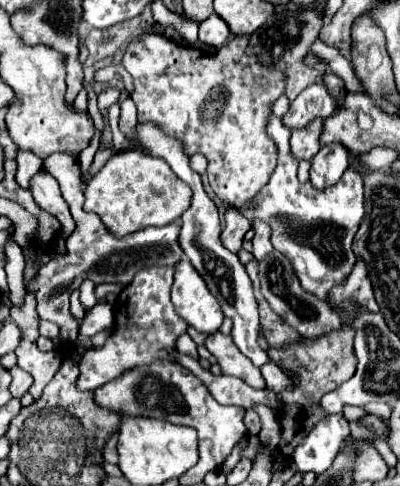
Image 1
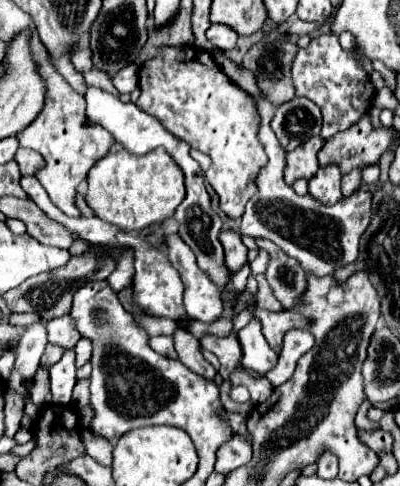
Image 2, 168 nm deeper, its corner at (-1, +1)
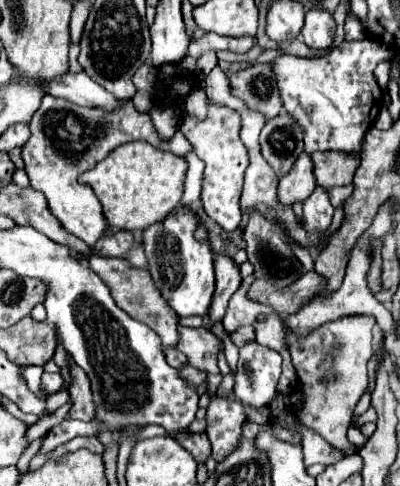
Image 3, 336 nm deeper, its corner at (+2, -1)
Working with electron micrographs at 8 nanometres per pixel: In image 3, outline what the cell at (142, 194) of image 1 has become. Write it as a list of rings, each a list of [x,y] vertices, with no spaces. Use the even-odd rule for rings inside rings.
[[[130,142],[118,146],[108,158],[84,172],[80,182],[94,190],[110,226],[142,232],[146,226],[164,220],[178,206],[184,192],[186,168],[186,160],[172,152],[164,152],[148,142]]]

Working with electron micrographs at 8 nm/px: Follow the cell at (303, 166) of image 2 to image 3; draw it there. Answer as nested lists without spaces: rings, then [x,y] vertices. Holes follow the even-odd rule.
[[[304,152],[298,156],[292,172],[278,182],[278,202],[292,206],[294,202],[304,202],[316,188],[316,178],[312,174],[312,160]]]

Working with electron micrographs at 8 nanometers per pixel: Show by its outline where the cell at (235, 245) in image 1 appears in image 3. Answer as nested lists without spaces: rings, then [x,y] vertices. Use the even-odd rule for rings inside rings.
[[[220,254],[214,258],[214,266],[216,266],[216,292],[212,298],[212,310],[208,312],[208,324],[206,324],[208,330],[212,330],[216,322],[222,322],[224,310],[228,308],[228,300],[242,284],[242,278],[232,258]]]

